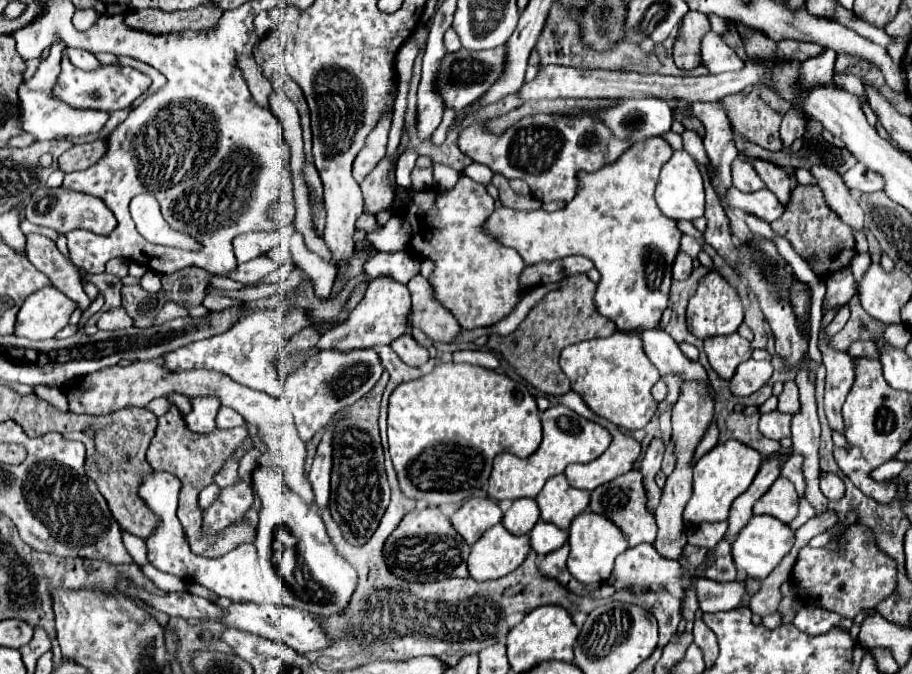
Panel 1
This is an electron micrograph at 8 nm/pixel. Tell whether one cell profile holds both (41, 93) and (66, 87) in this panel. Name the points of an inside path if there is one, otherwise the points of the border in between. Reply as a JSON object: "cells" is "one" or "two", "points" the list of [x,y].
{"cells":"two","points":[[62,60],[62,70],[60,71],[56,86],[53,88],[52,95],[60,98],[60,101],[66,102],[73,108],[84,109]]}

